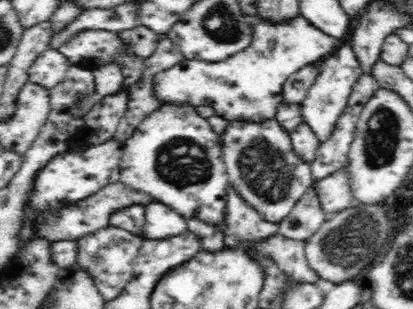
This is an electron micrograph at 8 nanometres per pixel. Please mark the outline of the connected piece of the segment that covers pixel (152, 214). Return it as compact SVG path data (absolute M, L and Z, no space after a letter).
M148 204L146 206L146 224L144 236L146 239L166 238L179 235L187 230L187 219L181 214L176 214L164 204Z

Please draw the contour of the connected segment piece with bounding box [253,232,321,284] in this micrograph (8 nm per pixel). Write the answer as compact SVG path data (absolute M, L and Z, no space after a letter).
M279 232L258 241L253 248L260 256L269 258L281 271L296 283L321 283L305 257L305 242L282 236Z

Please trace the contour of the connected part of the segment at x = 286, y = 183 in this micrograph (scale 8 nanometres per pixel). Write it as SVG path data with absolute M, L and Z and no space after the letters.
M275 118L262 123L229 121L220 136L230 186L264 219L279 224L292 212L298 199L312 188L311 163L296 154L289 133Z

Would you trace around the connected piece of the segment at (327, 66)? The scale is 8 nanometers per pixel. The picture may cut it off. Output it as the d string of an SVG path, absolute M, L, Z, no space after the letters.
M343 40L334 53L320 61L318 77L299 106L303 122L321 142L326 142L332 136L336 121L344 108L347 108L348 98L352 96L352 88L356 86L362 73L360 61L356 59L350 40Z

